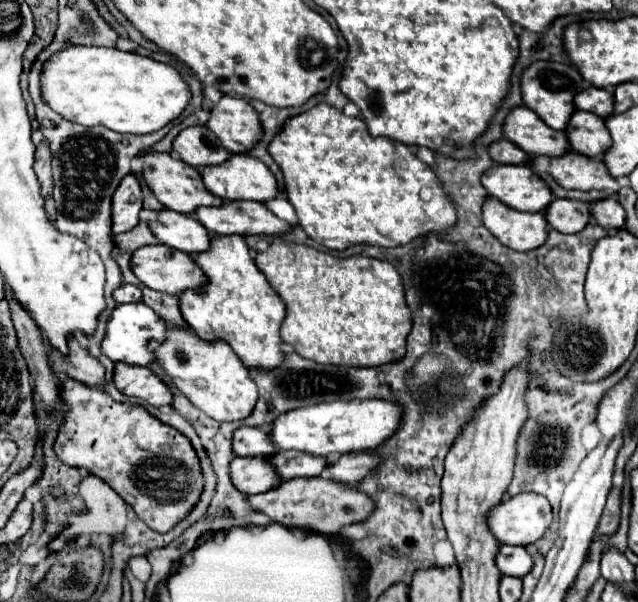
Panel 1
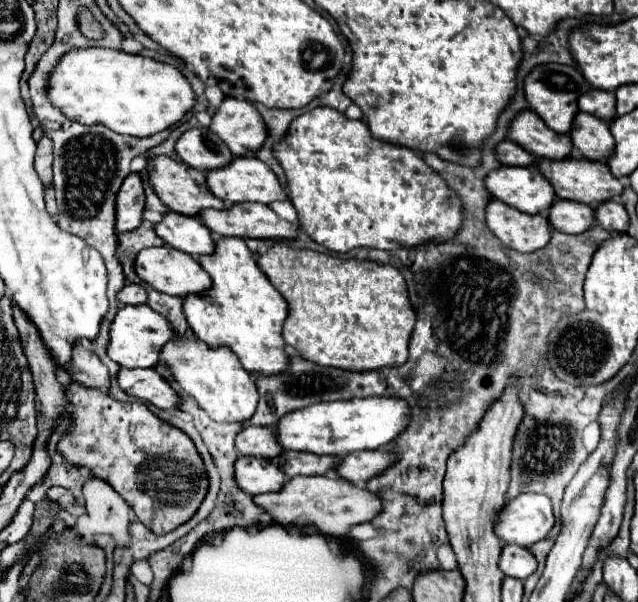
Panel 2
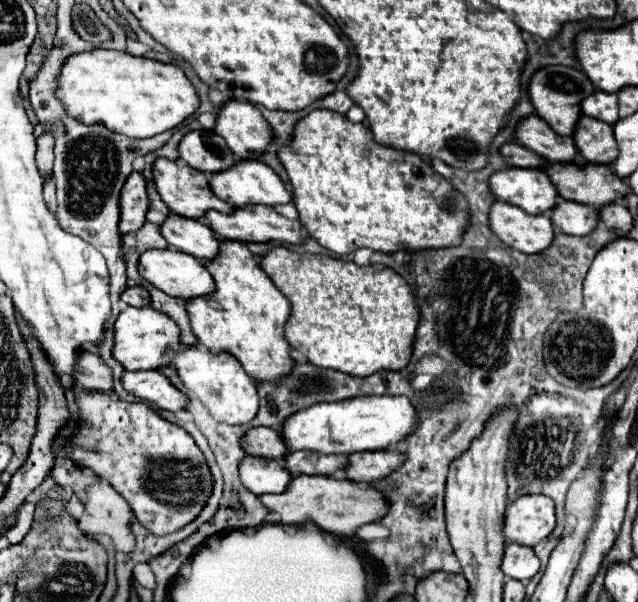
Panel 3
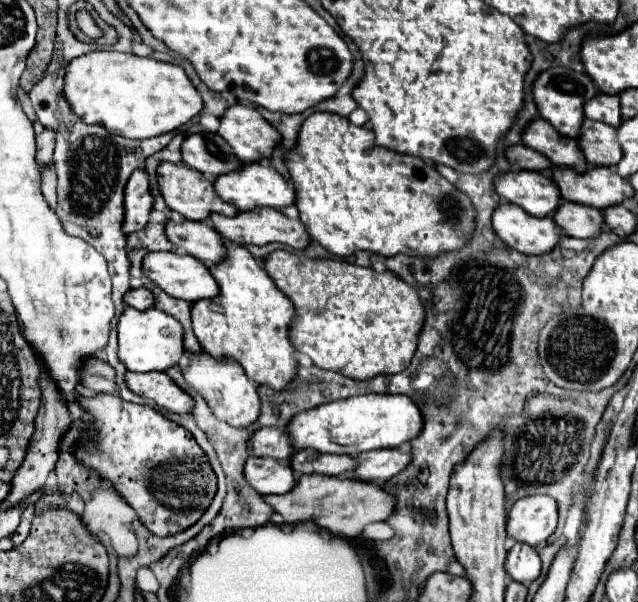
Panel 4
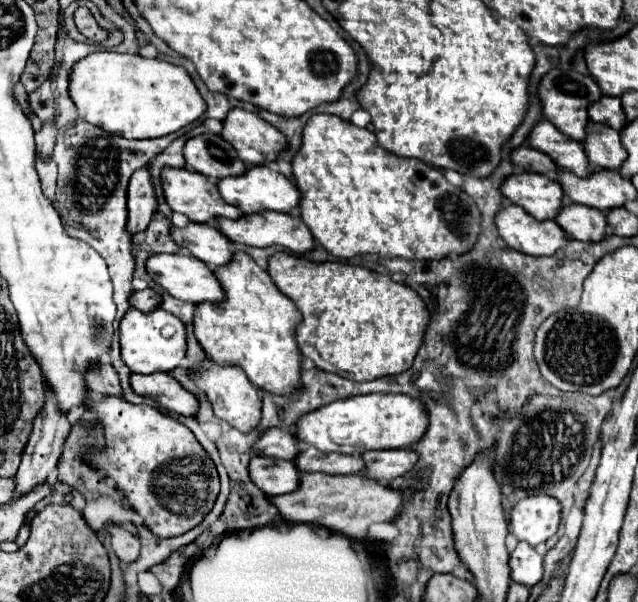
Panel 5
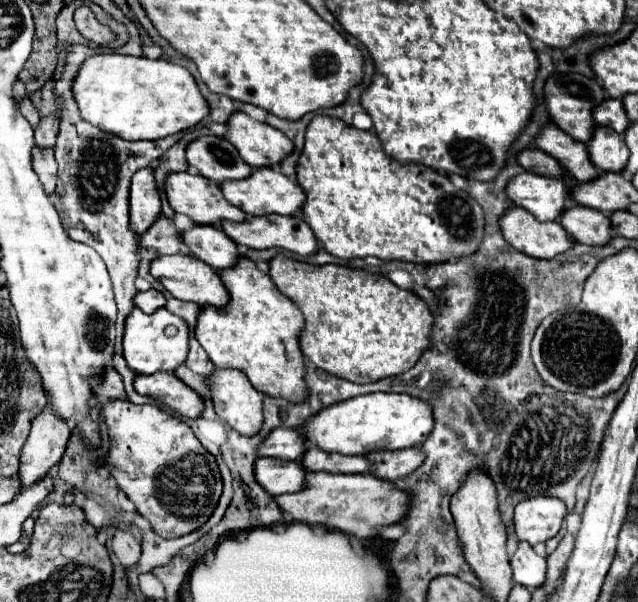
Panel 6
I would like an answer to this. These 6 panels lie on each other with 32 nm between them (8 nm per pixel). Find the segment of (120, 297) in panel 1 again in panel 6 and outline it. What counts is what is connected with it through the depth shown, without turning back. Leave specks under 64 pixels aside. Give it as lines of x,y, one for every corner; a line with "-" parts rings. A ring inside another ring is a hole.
146,290
146,292
138,292
136,294
136,300
134,300
136,308
140,308
142,312
150,314
158,308
164,306
164,296
158,292
158,290

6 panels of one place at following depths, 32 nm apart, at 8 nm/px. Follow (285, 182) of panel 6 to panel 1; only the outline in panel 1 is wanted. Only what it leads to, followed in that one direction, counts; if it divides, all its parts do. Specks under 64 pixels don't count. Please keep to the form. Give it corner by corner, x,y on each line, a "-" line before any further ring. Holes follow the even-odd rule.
230,154
230,158
224,160
224,164
202,168
200,176
202,176
204,186
208,188
208,192
220,196
222,200
264,202
264,200
278,194
278,186
276,186
276,180
274,180
272,172
266,168
264,162
260,162
258,158
252,158
250,154

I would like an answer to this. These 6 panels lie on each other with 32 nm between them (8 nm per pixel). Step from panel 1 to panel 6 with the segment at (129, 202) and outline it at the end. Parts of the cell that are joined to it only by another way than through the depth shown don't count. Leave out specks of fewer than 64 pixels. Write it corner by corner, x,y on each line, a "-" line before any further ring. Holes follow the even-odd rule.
142,168
132,176
130,184
130,226
142,234
160,214
160,196
154,184
152,168

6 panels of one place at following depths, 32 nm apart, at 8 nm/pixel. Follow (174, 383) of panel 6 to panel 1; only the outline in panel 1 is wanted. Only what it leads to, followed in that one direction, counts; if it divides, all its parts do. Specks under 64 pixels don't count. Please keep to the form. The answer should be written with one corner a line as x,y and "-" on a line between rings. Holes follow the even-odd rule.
124,362
114,364
114,386
130,398
144,400
152,406
170,406
172,394
168,386
148,368
142,366
130,366

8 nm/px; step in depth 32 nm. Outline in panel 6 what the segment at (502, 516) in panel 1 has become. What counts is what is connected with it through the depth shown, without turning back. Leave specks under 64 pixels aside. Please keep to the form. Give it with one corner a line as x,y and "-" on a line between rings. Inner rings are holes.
534,496
522,500
514,508
512,530
518,540
526,540
530,546
546,542
558,534
566,506
562,500
552,496

